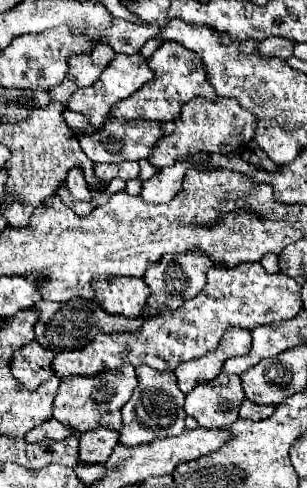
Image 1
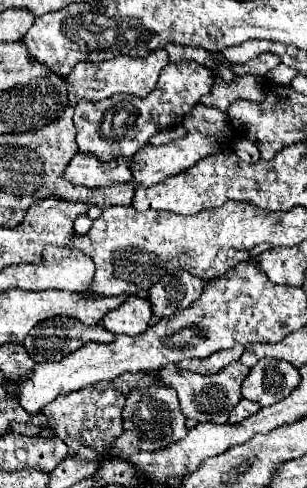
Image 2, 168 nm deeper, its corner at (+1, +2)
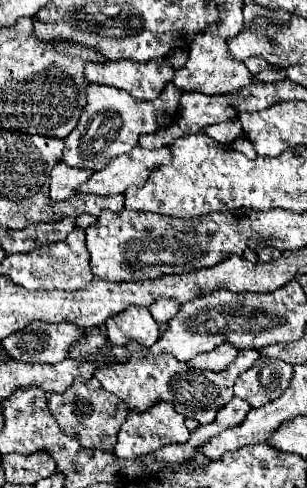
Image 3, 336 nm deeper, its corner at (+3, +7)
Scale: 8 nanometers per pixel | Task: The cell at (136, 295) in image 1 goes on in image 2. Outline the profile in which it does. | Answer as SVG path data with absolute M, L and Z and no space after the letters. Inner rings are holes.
M129 298L129 302L123 302L113 314L107 314L101 324L105 330L113 334L127 334L127 336L139 336L151 326L151 304L147 298Z

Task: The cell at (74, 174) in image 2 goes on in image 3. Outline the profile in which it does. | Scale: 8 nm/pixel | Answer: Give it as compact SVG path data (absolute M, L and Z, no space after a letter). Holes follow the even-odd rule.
M57 163L51 169L51 191L49 191L49 197L53 201L63 201L63 199L73 197L77 193L77 187L83 185L85 181L89 181L93 173L95 171L91 171L91 169L71 169L69 165Z

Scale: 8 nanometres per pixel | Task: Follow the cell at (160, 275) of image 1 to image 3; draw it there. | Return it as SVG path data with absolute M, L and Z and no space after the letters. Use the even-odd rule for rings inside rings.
M159 299L159 301L155 301L155 305L149 307L149 311L151 311L153 319L155 319L161 327L165 327L167 321L169 321L171 317L175 317L175 313L179 311L179 307L181 307L181 305L179 305L177 301L171 301L171 299Z

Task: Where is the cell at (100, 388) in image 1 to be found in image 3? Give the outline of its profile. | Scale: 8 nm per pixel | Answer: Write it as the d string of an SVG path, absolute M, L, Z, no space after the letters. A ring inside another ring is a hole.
M75 381L65 393L47 393L47 407L63 433L77 439L81 447L93 447L99 451L113 451L117 433L127 417L127 405L113 393L107 393L99 383Z

